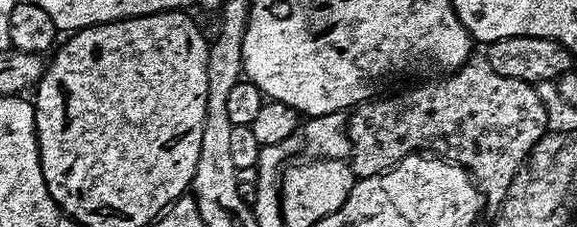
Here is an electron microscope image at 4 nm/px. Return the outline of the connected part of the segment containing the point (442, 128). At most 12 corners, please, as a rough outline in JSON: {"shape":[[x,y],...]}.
{"shape":[[484,60],[353,107],[357,178],[428,152],[499,208],[549,130]]}

